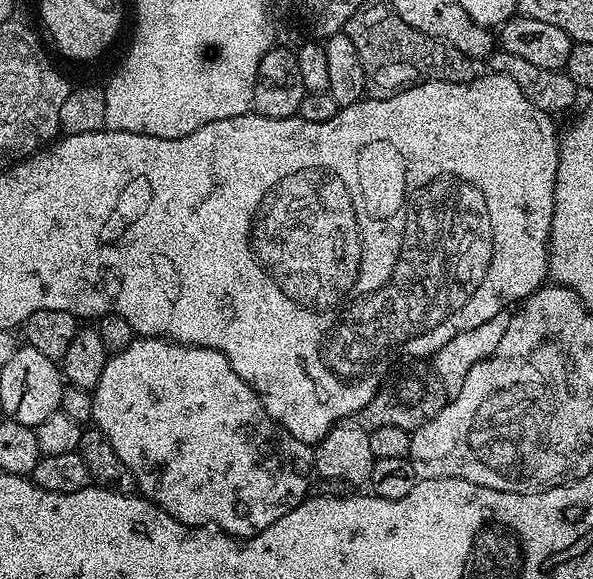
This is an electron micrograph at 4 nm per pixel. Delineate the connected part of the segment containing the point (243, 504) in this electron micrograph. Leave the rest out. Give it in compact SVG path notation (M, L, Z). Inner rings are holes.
M134 337L130 346L116 351L106 357L103 376L99 376L99 384L91 392L93 395L93 417L96 429L115 448L115 456L119 456L126 471L137 481L142 495L148 498L154 506L167 511L174 520L190 528L216 528L220 533L230 535L238 540L253 538L261 534L275 520L279 520L287 512L304 502L310 493L309 485L315 479L313 469L313 446L308 442L295 440L284 428L265 410L257 393L231 368L231 364L218 350L204 350L201 346L183 346L164 338Z

